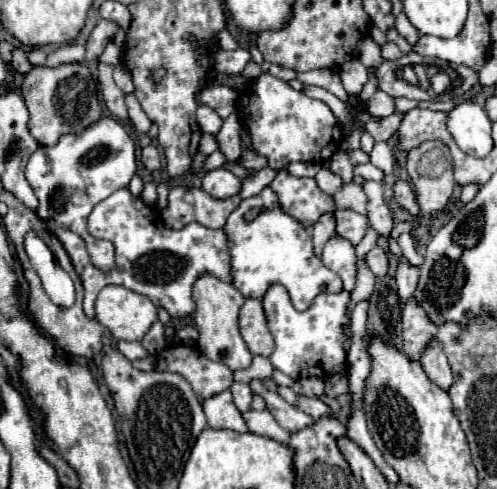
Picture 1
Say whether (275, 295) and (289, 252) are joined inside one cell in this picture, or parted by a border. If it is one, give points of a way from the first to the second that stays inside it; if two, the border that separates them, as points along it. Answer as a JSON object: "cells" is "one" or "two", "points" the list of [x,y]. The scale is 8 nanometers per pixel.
{"cells":"two","points":[[261,299],[270,284],[281,284],[290,295],[294,308],[304,311],[310,307],[313,299],[318,294],[324,292],[338,293],[343,289]]}

